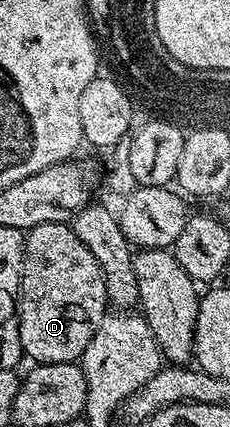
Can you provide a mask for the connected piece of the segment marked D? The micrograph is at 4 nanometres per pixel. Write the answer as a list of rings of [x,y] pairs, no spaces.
[[[65,223],[45,224],[29,229],[25,233],[22,246],[22,286],[18,302],[18,329],[20,330],[23,353],[27,357],[31,356],[31,361],[34,364],[73,364],[81,361],[88,342],[92,342],[92,334],[96,334],[96,330],[100,330],[100,322],[104,322],[107,311],[106,283],[104,282],[104,274],[100,270],[100,262],[96,262],[96,258],[92,258],[92,250],[88,250],[88,246],[84,246],[84,242],[80,242],[80,238],[76,238],[73,227],[69,223]]]

